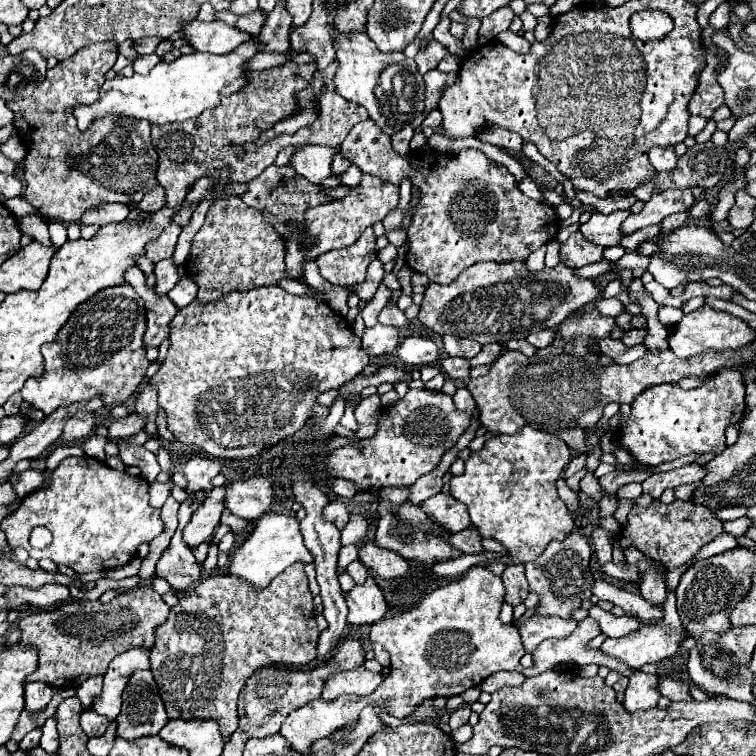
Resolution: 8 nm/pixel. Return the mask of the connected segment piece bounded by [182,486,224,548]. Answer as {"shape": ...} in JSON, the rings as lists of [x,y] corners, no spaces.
{"shape":[[[224,486],[222,488],[214,488],[208,498],[196,508],[196,512],[192,514],[188,526],[182,530],[184,534],[184,542],[188,548],[196,548],[202,542],[208,542],[218,524],[220,524],[220,514],[224,508]]]}

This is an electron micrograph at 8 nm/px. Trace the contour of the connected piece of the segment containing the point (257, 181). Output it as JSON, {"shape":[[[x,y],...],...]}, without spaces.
{"shape":[[[268,166],[258,178],[254,178],[252,182],[248,182],[248,192],[242,196],[242,200],[258,210],[268,210],[270,214],[274,214],[280,222],[286,220],[304,220],[304,210],[308,210],[310,206],[318,206],[318,204],[326,204],[332,202],[332,198],[324,196],[320,190],[324,190],[322,186],[312,184],[310,180],[298,176],[290,166]]]}

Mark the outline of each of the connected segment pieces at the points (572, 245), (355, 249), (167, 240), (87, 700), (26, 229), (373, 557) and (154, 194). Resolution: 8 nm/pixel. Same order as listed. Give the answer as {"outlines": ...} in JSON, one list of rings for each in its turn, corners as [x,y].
{"outlines":[[[[574,232],[566,242],[560,244],[560,262],[570,268],[582,268],[602,260],[602,246],[588,242],[580,232]]],[[[372,228],[364,230],[364,234],[348,248],[330,250],[322,254],[316,264],[320,268],[322,278],[336,286],[354,286],[364,282],[368,264],[376,258],[376,236]]],[[[170,224],[168,230],[166,230],[164,234],[160,234],[160,240],[156,240],[156,242],[152,242],[152,244],[148,246],[148,254],[146,254],[146,256],[148,256],[152,262],[160,262],[160,260],[164,260],[164,258],[170,258],[170,256],[174,254],[176,244],[178,244],[180,232],[182,232],[182,228],[180,228],[178,224]]],[[[92,676],[92,678],[88,678],[84,684],[78,686],[76,696],[80,698],[82,706],[88,708],[88,706],[92,704],[92,700],[100,694],[100,690],[102,690],[102,676]]],[[[30,214],[30,216],[24,216],[24,218],[18,218],[18,226],[24,234],[30,236],[30,240],[40,240],[40,242],[44,242],[44,246],[52,246],[48,226],[40,216]]],[[[370,540],[358,548],[358,560],[382,578],[398,578],[408,572],[408,562],[400,554],[386,552]]],[[[160,184],[154,190],[148,190],[148,194],[144,194],[142,202],[136,204],[136,208],[144,210],[144,214],[158,212],[162,206],[164,206],[164,188]]]]}

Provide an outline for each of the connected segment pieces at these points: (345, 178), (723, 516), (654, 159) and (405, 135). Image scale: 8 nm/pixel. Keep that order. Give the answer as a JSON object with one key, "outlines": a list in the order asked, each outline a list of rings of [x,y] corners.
{"outlines":[[[[350,166],[346,172],[342,172],[338,176],[338,180],[340,180],[340,186],[354,188],[354,186],[358,186],[358,180],[362,180],[362,172],[358,172],[358,166]]],[[[730,506],[730,508],[720,508],[714,512],[720,520],[734,520],[734,518],[740,518],[746,514],[746,508],[744,506]]],[[[654,146],[654,148],[650,150],[648,158],[650,158],[650,164],[652,164],[658,172],[662,172],[662,170],[670,172],[670,170],[674,170],[674,168],[676,168],[676,160],[678,160],[674,148],[660,148],[660,146]]],[[[408,124],[408,126],[404,126],[400,132],[396,132],[394,136],[392,136],[392,146],[394,146],[394,150],[398,152],[398,154],[408,154],[410,152],[410,140],[412,140],[412,136],[414,136],[414,128]]]]}

